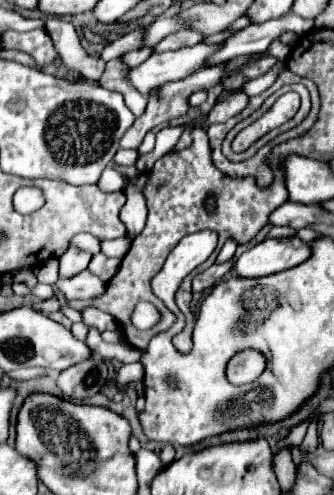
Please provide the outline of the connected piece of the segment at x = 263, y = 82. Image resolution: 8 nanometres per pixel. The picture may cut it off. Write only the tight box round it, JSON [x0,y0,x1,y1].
[240,61,284,97]

